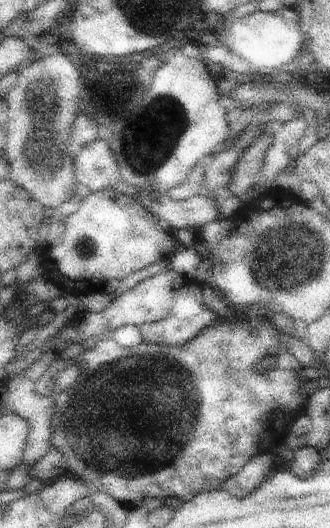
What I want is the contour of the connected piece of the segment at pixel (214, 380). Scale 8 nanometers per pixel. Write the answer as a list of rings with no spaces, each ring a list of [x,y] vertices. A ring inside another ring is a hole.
[[[254,316],[248,320],[218,320],[184,346],[140,342],[134,348],[122,348],[104,336],[92,350],[72,362],[56,358],[34,382],[34,392],[54,400],[52,446],[64,456],[66,474],[90,484],[94,492],[112,496],[128,510],[142,508],[146,498],[178,498],[188,502],[198,492],[218,492],[222,482],[238,474],[254,454],[282,450],[284,438],[290,434],[290,422],[304,414],[310,396],[298,392],[302,380],[298,370],[302,366],[280,346],[278,336],[280,330],[266,316]],[[268,354],[276,356],[276,368],[258,374],[256,364]],[[78,362],[86,366],[76,384],[54,392],[58,372]]]

